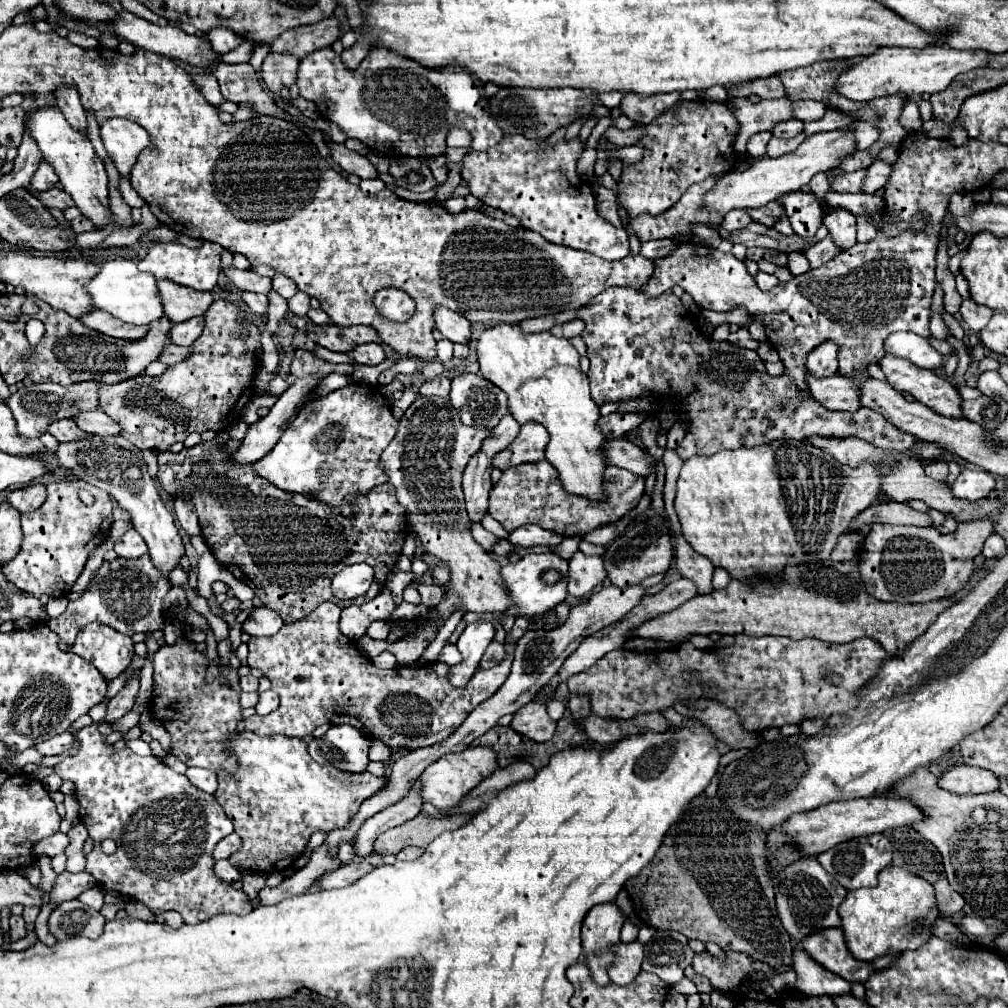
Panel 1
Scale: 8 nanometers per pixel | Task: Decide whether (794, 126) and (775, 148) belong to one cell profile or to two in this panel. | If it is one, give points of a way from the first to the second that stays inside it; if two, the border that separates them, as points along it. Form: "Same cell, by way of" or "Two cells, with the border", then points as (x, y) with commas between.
Two cells, with the border (773, 137), (790, 139), (796, 137), (799, 133), (804, 132)

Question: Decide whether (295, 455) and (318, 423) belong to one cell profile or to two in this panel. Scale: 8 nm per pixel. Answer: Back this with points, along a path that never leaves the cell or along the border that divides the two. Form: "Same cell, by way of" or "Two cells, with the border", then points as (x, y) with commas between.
Same cell, by way of (300, 438)

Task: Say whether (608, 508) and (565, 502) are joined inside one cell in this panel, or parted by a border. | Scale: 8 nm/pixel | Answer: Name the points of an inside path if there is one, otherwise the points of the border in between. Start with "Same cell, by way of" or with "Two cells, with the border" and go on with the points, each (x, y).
Same cell, by way of (586, 514), (574, 500)

